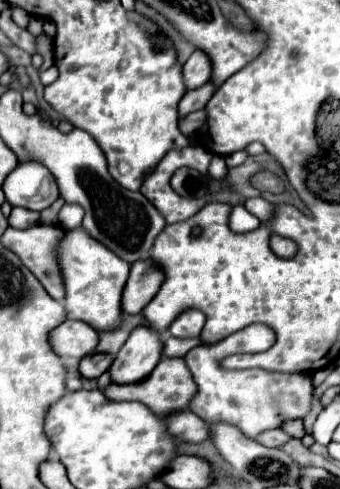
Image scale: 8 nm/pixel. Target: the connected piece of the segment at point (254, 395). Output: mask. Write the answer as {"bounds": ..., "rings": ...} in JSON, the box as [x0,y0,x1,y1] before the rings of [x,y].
{"bounds":[184,324,314,438],"rings":[[[254,324],[248,326],[212,346],[198,346],[194,350],[190,350],[184,360],[192,372],[192,378],[196,382],[196,394],[190,400],[190,410],[200,416],[204,422],[228,422],[228,424],[236,424],[248,438],[256,438],[258,434],[266,432],[266,430],[274,430],[280,428],[284,422],[288,420],[302,420],[308,412],[310,412],[310,404],[312,404],[312,396],[314,396],[314,384],[312,384],[312,376],[310,374],[282,374],[282,372],[268,372],[268,370],[226,370],[220,366],[220,360],[224,360],[226,356],[238,354],[238,350],[266,350],[276,342],[276,334],[272,328],[264,326],[264,324]]]}

